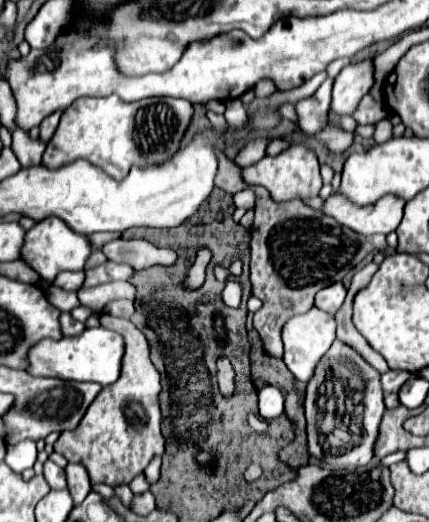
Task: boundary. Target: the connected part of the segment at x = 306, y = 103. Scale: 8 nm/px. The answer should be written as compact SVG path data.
M326 78L311 97L297 101L298 126L308 135L320 132L329 119L329 106L334 79Z

